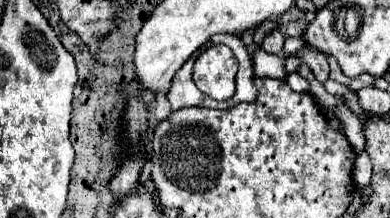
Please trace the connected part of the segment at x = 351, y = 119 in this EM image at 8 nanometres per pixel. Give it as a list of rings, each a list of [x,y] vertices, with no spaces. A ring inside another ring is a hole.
[[[335,106],[335,108],[325,110],[325,112],[327,112],[329,118],[337,118],[337,120],[343,124],[343,128],[345,128],[345,132],[347,132],[347,139],[354,151],[357,154],[364,151],[365,137],[359,118],[357,118],[347,106]]]

